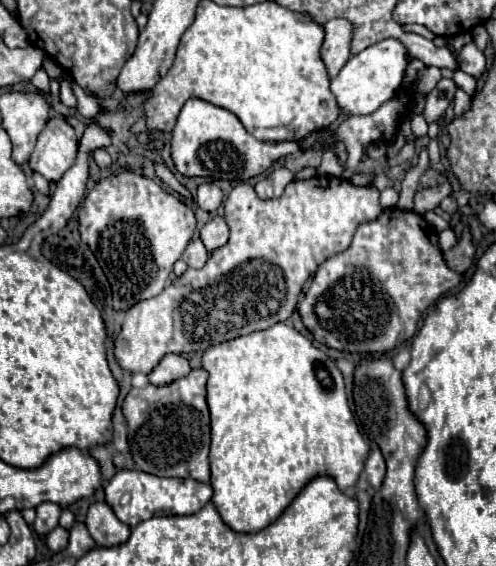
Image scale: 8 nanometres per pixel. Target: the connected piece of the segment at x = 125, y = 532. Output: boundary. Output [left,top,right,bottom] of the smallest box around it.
[85,502,131,548]

